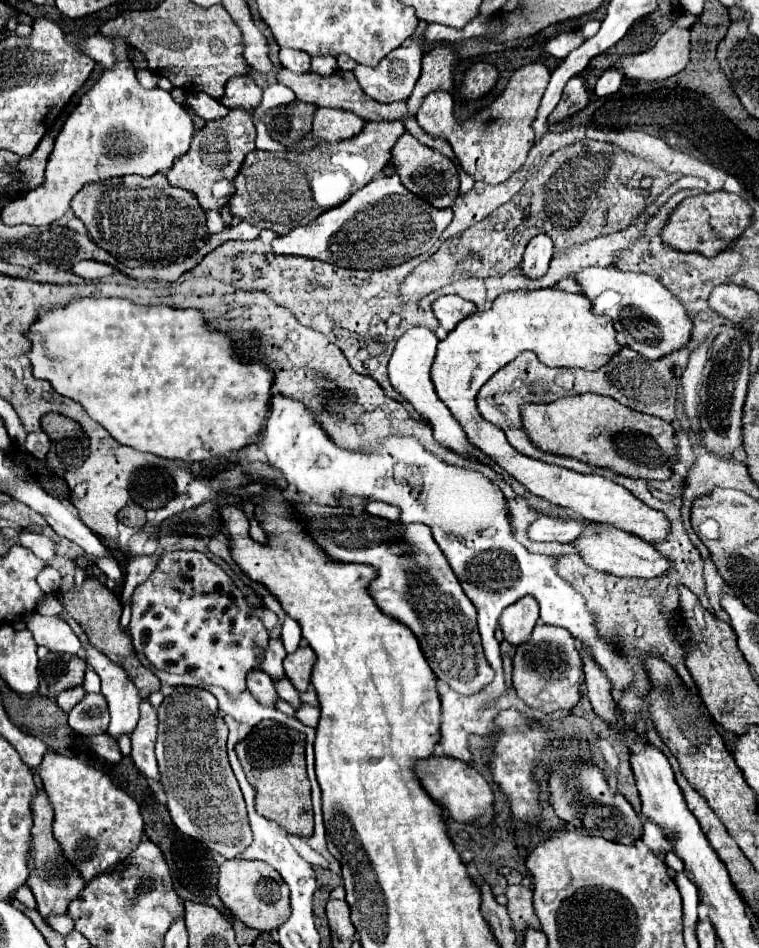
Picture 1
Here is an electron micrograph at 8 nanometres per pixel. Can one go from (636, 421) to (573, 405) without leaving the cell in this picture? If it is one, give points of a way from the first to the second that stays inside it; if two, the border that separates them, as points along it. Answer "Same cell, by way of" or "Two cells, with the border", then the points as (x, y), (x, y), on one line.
Same cell, by way of (605, 404)

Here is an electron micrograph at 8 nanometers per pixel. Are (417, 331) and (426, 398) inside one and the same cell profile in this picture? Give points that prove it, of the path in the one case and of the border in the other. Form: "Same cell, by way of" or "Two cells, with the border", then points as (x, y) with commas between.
Same cell, by way of (416, 365)

